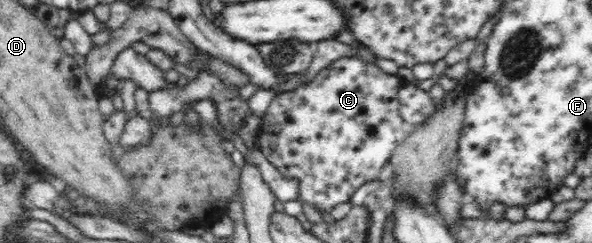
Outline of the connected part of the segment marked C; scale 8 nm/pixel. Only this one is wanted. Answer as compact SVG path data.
M342 57L333 61L330 65L320 70L316 76L312 78L310 83L303 83L291 91L285 91L277 94L270 102L266 113L262 117L262 128L260 130L258 140L256 142L258 150L264 154L265 158L275 166L275 168L283 175L283 177L299 182L299 198L298 200L305 204L311 204L317 210L323 212L331 212L337 204L349 203L351 196L355 194L355 190L363 186L365 182L380 180L382 171L386 168L387 162L393 156L394 150L405 140L406 133L403 119L399 114L398 92L403 84L404 75L391 75L381 71L375 63L367 63L359 57Z

